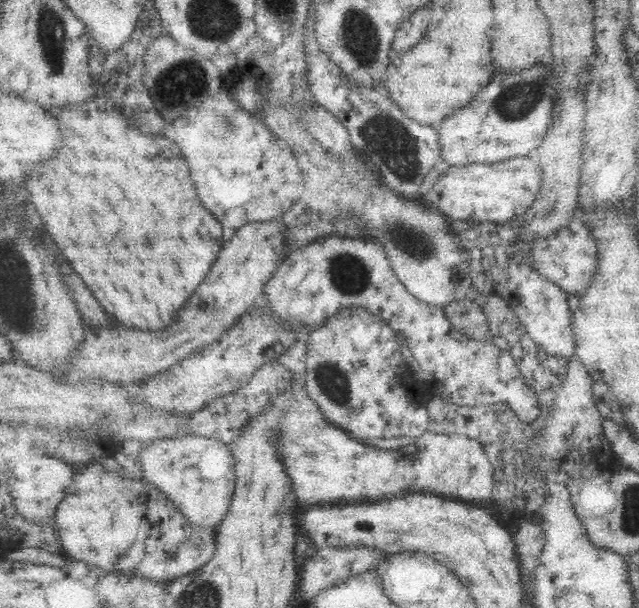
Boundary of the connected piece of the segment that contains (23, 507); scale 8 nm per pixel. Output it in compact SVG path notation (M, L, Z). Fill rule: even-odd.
M36 455L29 457L27 462L17 461L15 470L9 474L9 493L16 510L26 522L50 522L50 518L55 518L55 512L65 497L66 486L72 482L73 475L71 462L56 457Z

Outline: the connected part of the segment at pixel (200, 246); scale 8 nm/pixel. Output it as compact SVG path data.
M103 93L90 98L85 104L77 107L74 114L62 112L60 116L60 130L64 136L64 148L50 160L38 166L34 174L28 178L28 188L32 192L32 202L46 226L50 230L50 236L56 240L58 250L62 252L64 260L70 262L70 266L76 270L76 274L82 276L86 286L92 290L92 294L100 300L100 304L105 308L112 318L126 327L136 328L137 330L164 330L174 318L178 310L188 302L188 298L196 292L204 276L210 272L212 264L216 262L218 252L222 248L222 224L214 218L212 212L208 212L200 198L196 196L196 187L192 182L190 167L184 159L182 151L179 150L176 142L172 139L171 133L167 136L148 136L138 127L130 123L129 118L121 113L121 110L113 104L112 98L106 97Z

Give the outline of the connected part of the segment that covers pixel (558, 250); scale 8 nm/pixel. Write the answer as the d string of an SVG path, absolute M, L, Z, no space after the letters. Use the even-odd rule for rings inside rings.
M576 218L575 221L568 222L560 230L556 230L555 235L553 231L537 245L540 246L540 250L544 250L540 252L540 264L542 264L540 273L575 300L584 295L593 281L598 266L597 240L593 238L593 230Z

